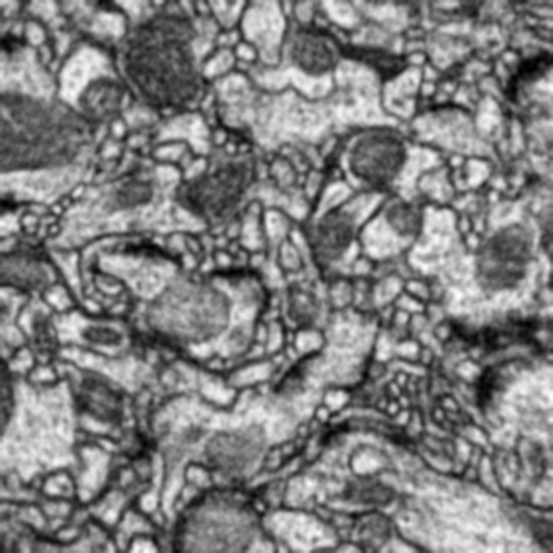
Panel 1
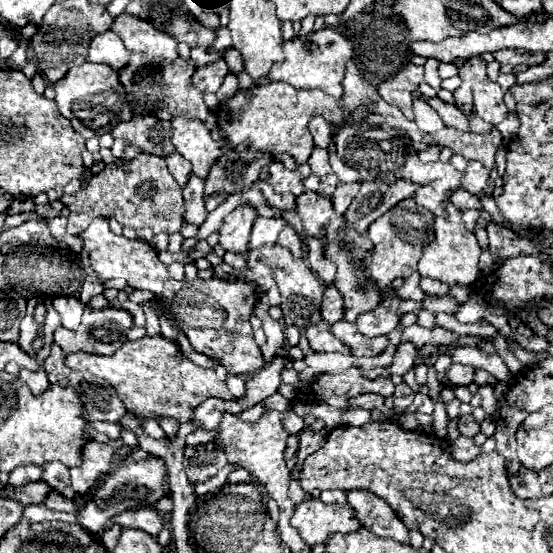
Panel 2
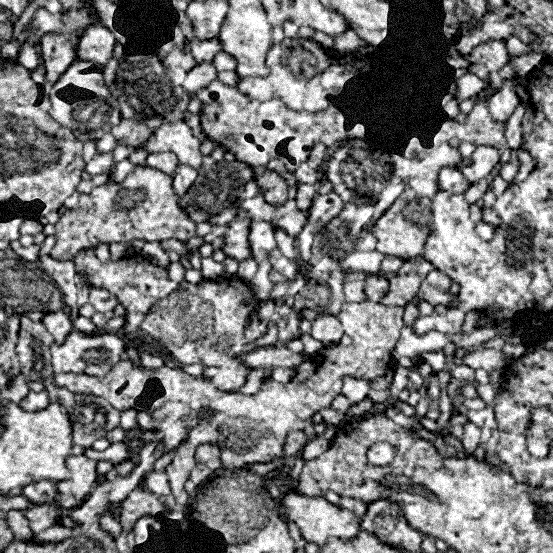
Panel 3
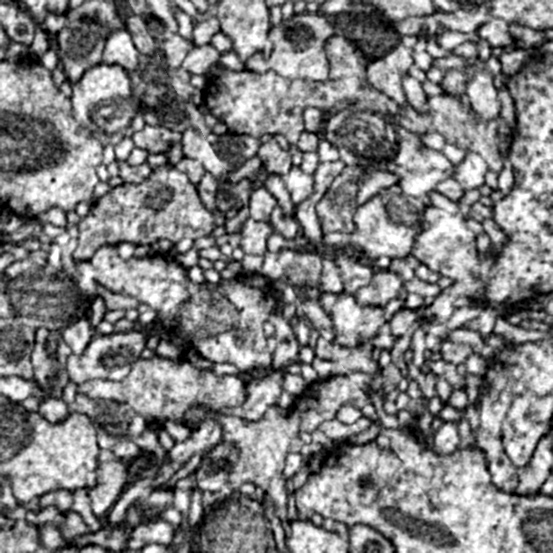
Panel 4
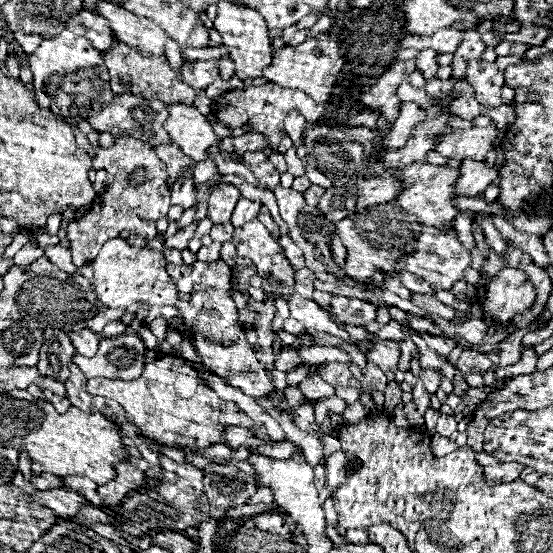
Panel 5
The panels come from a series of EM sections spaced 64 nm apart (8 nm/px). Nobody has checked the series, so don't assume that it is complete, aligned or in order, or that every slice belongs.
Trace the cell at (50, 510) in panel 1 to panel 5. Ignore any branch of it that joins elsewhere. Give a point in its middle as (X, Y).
(93, 513)

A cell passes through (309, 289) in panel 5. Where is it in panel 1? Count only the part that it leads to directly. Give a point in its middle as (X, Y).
(342, 289)

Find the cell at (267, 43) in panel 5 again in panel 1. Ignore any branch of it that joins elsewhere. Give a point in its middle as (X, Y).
(265, 24)

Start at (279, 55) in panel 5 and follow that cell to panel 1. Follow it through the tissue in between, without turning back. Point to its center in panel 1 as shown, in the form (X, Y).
(308, 56)

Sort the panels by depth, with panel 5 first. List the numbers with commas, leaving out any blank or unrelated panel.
5, 2, 4, 3, 1

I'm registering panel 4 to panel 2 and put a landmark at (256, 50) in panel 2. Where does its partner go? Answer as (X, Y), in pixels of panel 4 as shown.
(245, 40)

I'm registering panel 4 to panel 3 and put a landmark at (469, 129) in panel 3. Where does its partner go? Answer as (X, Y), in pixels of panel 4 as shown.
(453, 130)

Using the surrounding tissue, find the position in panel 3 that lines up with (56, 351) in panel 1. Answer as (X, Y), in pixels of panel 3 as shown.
(50, 378)

